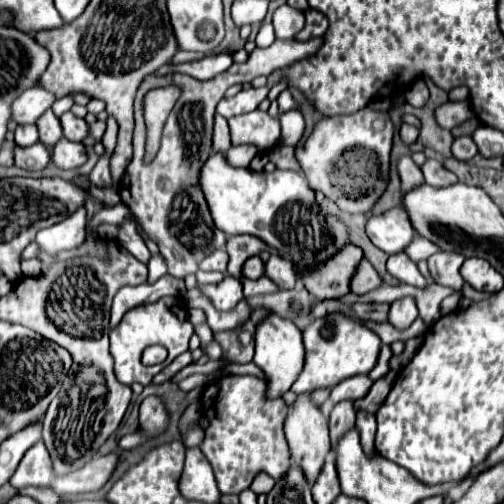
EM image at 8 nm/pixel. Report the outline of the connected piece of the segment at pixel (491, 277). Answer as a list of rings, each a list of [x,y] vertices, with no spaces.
[[[467,258],[463,262],[461,276],[479,292],[495,294],[503,288],[503,276],[495,268],[491,268],[491,264],[483,258]]]

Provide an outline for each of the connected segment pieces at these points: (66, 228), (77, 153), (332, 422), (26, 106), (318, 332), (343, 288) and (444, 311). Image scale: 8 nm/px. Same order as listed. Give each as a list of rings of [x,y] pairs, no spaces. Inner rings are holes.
[[[77,208],[77,212],[73,212],[67,220],[39,230],[35,242],[39,246],[43,246],[43,250],[47,254],[55,254],[59,250],[71,250],[83,244],[85,240],[85,226],[87,226],[87,210],[85,208]]]
[[[67,138],[59,140],[59,144],[55,144],[55,148],[51,148],[51,162],[59,168],[79,168],[83,162],[87,160],[85,156],[85,148],[79,142],[71,142]]]
[[[345,400],[345,402],[339,402],[329,416],[329,436],[333,446],[335,446],[335,440],[339,440],[339,436],[343,436],[343,432],[351,428],[355,428],[355,410],[353,410],[353,402]]]
[[[41,86],[27,88],[27,92],[17,96],[15,102],[11,104],[11,120],[15,120],[17,124],[35,124],[35,120],[47,108],[53,106],[53,102],[55,102],[55,96],[45,88]]]
[[[329,314],[325,318],[315,320],[303,332],[303,344],[307,354],[305,354],[303,372],[291,386],[291,392],[295,394],[313,392],[319,388],[333,388],[345,378],[351,378],[357,374],[369,374],[373,366],[377,364],[377,356],[381,348],[381,340],[377,334],[373,334],[371,330],[361,326],[357,320],[343,314]]]
[[[347,244],[327,264],[323,264],[319,272],[309,272],[303,284],[317,300],[341,298],[349,292],[349,280],[361,258],[363,250],[353,244]]]
[[[461,291],[453,293],[451,296],[445,298],[440,305],[440,312],[442,315],[447,315],[456,310],[461,298]]]

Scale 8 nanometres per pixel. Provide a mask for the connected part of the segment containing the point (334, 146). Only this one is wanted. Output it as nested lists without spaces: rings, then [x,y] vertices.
[[[366,106],[341,118],[333,116],[319,120],[305,144],[295,148],[295,158],[301,164],[313,192],[321,192],[331,198],[343,212],[367,214],[387,190],[391,146],[393,122],[389,120],[389,114]]]

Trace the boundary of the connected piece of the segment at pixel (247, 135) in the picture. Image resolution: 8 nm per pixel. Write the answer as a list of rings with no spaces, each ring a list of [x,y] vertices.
[[[261,110],[229,118],[229,128],[231,128],[233,146],[255,144],[263,152],[269,152],[271,148],[275,148],[281,138],[279,122]]]

